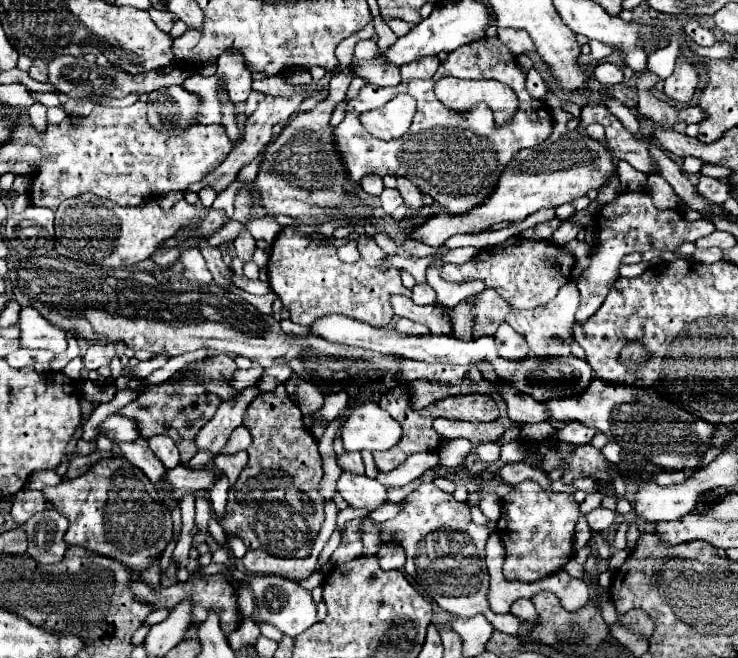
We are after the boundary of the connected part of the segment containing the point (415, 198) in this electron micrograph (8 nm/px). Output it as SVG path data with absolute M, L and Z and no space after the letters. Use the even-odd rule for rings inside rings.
M398 177L398 187L396 189L400 191L400 195L404 199L404 205L410 211L414 211L414 215L418 215L418 209L424 205L422 203L422 193L418 191L418 187L412 181L408 181L406 177Z

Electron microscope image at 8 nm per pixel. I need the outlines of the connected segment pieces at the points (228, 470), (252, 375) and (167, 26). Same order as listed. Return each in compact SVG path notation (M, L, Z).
M240 451L240 453L234 453L234 455L218 455L218 457L214 457L214 465L218 467L218 471L226 473L226 477L230 479L230 485L236 483L236 479L238 479L240 471L244 469L246 461L248 461L246 451Z
M250 367L250 369L236 369L234 375L232 375L232 389L234 391L244 391L246 387L252 387L258 383L260 375L262 375L262 367Z
M154 7L150 9L150 17L152 17L152 21L162 29L162 31L170 31L172 29L172 25L178 21L178 17L176 15L172 15L170 11L156 11Z

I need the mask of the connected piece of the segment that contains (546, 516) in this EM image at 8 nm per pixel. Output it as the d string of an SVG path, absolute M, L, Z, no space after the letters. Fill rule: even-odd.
M534 481L514 485L508 497L504 497L502 515L498 521L498 535L506 547L504 577L508 581L532 583L564 567L564 563L568 563L574 555L572 535L578 517L578 503L570 493L544 491Z

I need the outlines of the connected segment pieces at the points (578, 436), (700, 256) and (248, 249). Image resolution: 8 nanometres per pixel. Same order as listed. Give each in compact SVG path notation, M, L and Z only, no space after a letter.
M566 423L564 427L558 429L556 437L560 441L566 441L566 443L572 443L572 445L586 445L592 441L592 437L596 435L596 429L590 429L582 423Z
M696 249L692 257L700 263L714 263L714 261L722 259L722 251L720 249Z
M242 231L236 237L234 247L236 247L236 255L242 259L242 263L248 263L248 261L252 261L252 255L256 251L256 239L248 231Z

